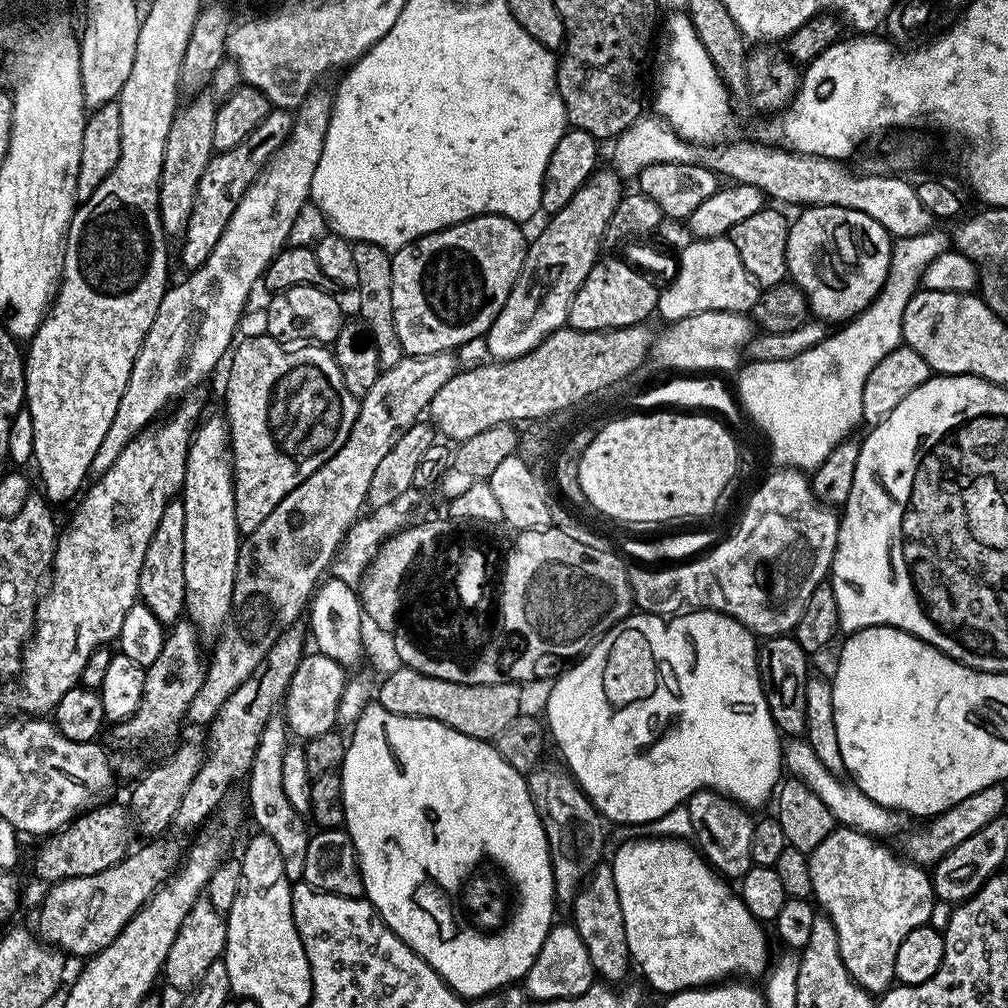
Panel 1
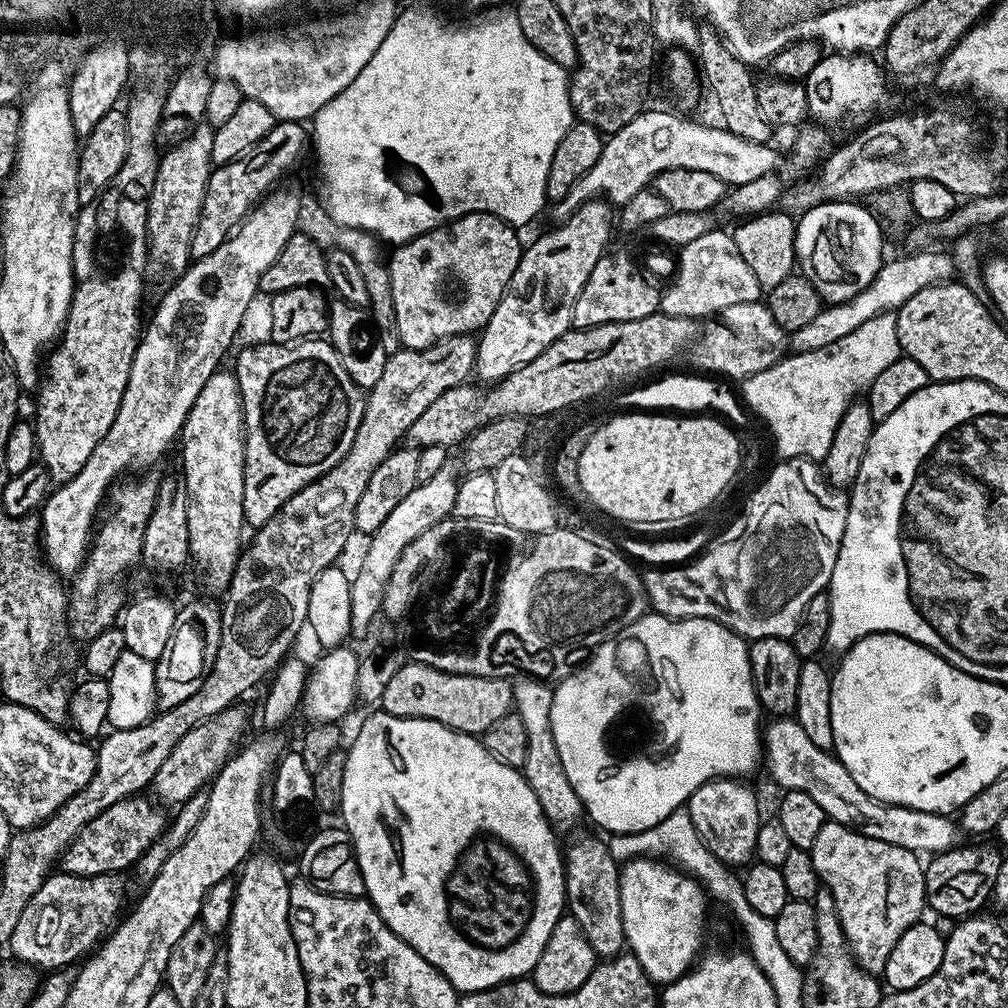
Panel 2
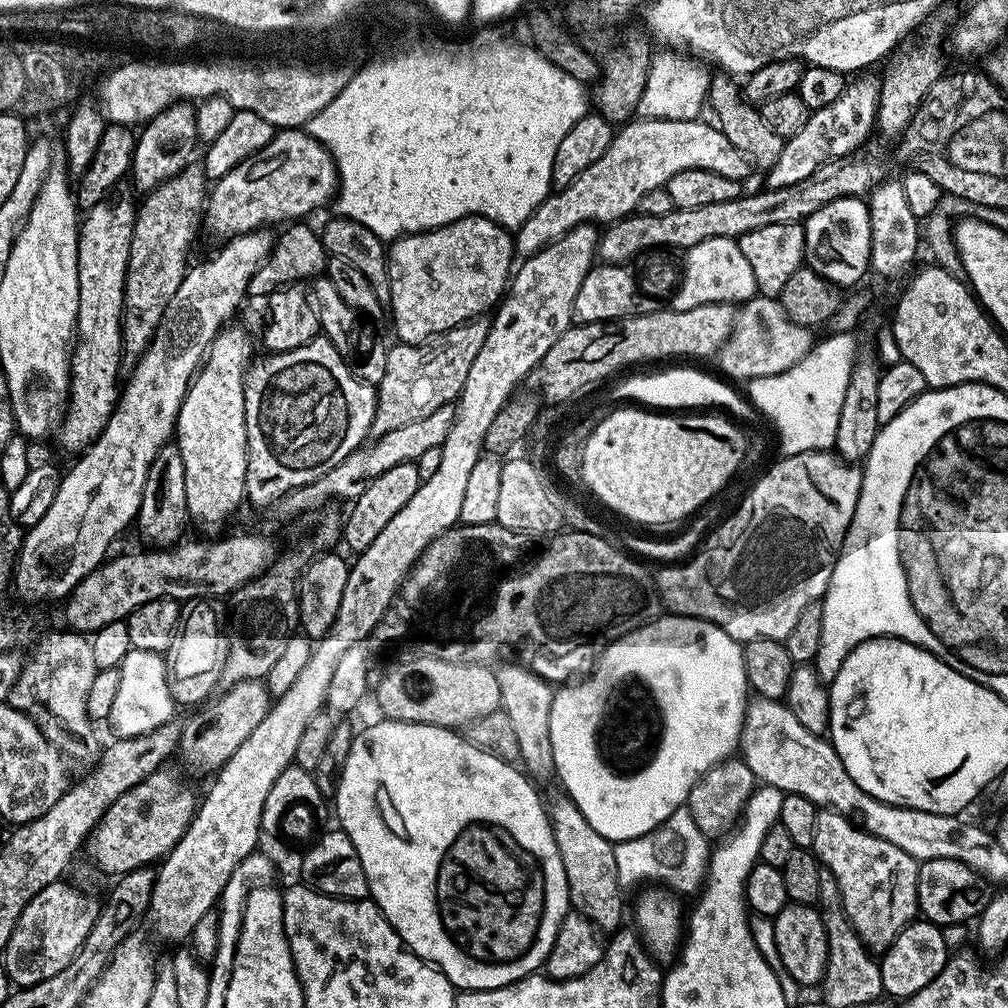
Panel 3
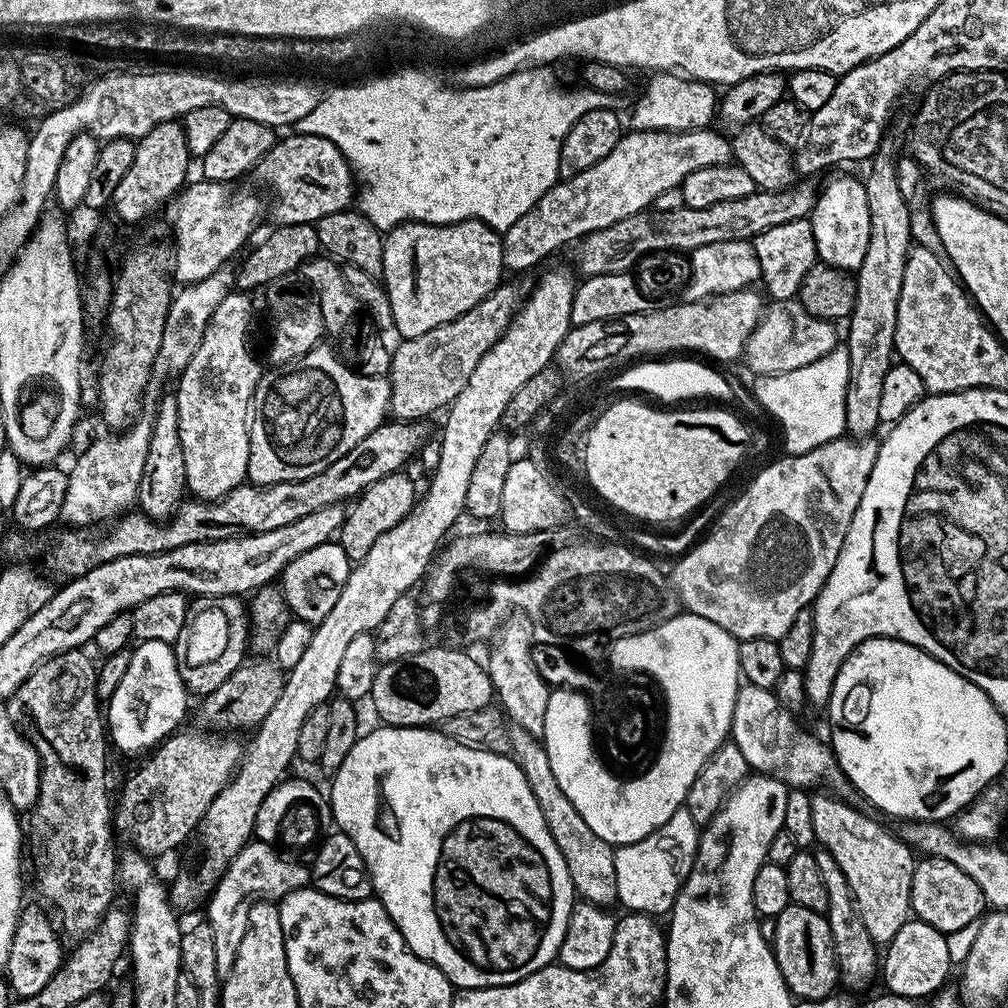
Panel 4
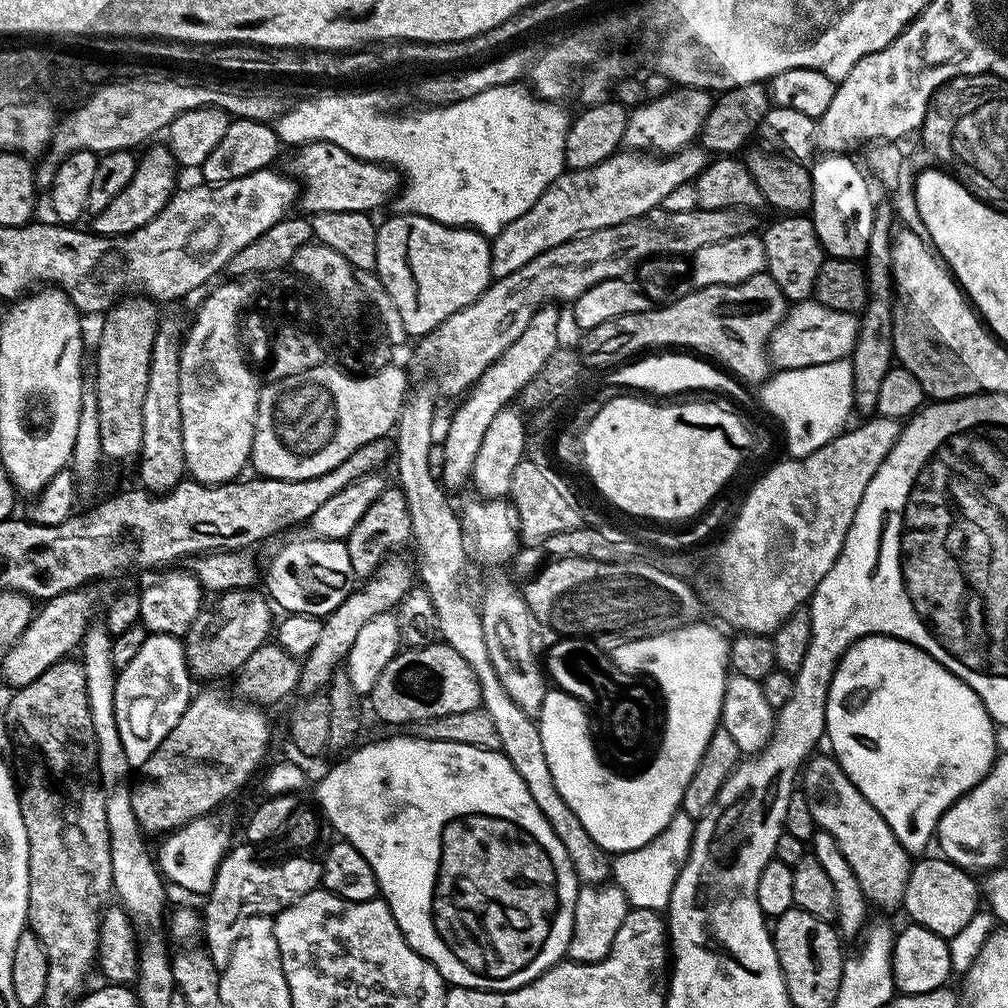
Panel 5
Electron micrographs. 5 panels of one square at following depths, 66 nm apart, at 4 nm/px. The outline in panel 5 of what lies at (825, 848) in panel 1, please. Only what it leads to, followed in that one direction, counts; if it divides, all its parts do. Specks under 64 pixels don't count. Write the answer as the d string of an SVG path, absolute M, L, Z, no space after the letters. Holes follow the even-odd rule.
M816 754L805 763L802 769L802 791L810 802L810 814L814 814L817 829L821 832L829 832L834 842L838 842L838 850L842 850L846 862L850 862L850 870L854 870L854 878L858 878L858 886L862 886L862 894L868 899L869 905L881 904L884 908L890 907L891 904L903 905L910 853L898 842L898 838L894 838L894 830L890 830L882 814L878 814L878 810L874 810L874 806L870 806L864 795L850 783L848 775L842 770L835 756Z

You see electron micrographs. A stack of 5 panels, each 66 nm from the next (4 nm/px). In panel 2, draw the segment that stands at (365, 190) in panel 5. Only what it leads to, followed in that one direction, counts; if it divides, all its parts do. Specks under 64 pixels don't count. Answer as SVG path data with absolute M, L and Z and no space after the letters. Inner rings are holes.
M281 120L272 127L270 134L266 134L266 138L262 138L262 142L255 144L248 155L213 167L194 238L190 242L193 261L214 254L214 250L222 246L222 242L248 217L248 213L273 191L283 181L280 179L299 162L300 155L304 152L304 144L306 148L305 125L299 120Z

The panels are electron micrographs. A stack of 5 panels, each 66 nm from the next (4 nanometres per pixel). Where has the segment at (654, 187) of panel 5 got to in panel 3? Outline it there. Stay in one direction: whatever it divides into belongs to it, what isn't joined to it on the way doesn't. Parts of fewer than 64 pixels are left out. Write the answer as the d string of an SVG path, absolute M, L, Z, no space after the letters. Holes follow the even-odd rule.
M636 118L631 122L625 123L613 135L610 146L590 170L582 170L570 186L553 191L542 203L522 222L514 232L514 252L517 257L527 258L538 254L552 244L558 238L565 236L570 230L574 230L580 224L590 224L595 222L597 225L604 226L614 220L622 220L626 216L635 213L639 206L639 200L655 188L663 188L667 185L678 170L710 170L714 174L722 174L726 178L734 178L738 181L745 179L744 175L750 172L750 165L744 156L730 143L730 138L722 134L715 123L703 124L703 119L692 121L668 121L668 120L649 120Z

